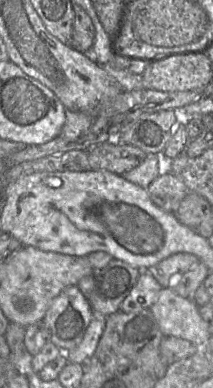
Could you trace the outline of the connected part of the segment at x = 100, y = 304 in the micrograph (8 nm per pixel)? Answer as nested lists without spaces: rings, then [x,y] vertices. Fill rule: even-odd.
[[[112,259],[103,268],[94,269],[91,276],[95,280],[95,289],[88,302],[95,316],[107,317],[118,312],[141,272],[142,270],[118,259]]]

